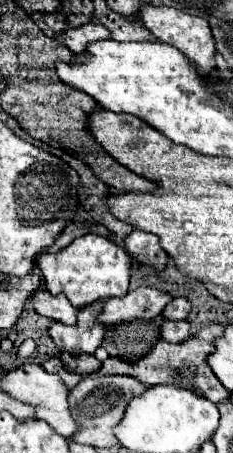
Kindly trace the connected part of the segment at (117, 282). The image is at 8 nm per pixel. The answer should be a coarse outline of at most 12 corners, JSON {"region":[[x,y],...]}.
{"region":[[83,235],[41,253],[51,295],[87,307],[129,289],[131,257],[115,241]]}

